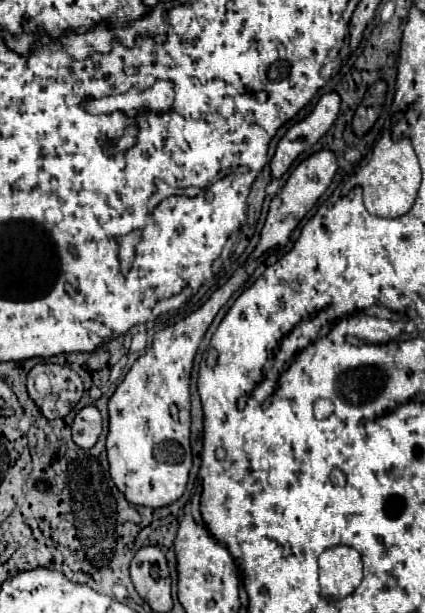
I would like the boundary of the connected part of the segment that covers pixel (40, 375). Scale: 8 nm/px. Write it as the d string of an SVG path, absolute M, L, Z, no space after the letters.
M37 364L27 374L27 392L47 420L65 418L83 396L81 378L59 364Z

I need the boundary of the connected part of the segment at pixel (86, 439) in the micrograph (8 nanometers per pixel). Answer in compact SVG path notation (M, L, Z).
M85 406L73 420L73 442L87 450L95 446L99 434L101 434L101 414L95 406Z

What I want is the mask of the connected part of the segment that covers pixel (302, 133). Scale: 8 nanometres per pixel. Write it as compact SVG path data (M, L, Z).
M335 92L321 96L313 112L287 130L287 134L279 140L271 160L273 178L281 178L297 160L297 156L309 150L333 126L339 114L339 102L341 100Z

